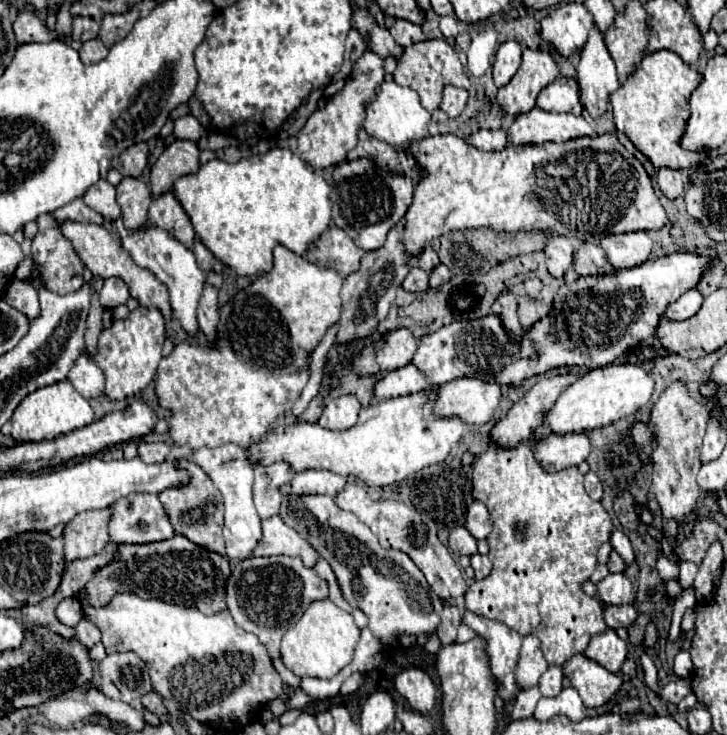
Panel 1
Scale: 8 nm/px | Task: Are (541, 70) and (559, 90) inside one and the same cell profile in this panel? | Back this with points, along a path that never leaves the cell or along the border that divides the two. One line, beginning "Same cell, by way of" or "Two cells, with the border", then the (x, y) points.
Two cells, with the border (536, 105), (539, 92), (560, 77)

